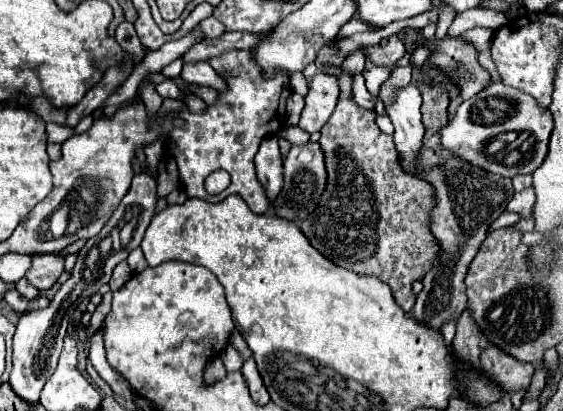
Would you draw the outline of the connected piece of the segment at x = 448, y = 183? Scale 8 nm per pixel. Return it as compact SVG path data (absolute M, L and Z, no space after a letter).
M416 83L416 87L422 93L422 123L424 123L424 139L418 153L416 163L416 177L430 183L434 187L436 203L430 211L430 231L434 239L440 245L438 257L432 263L432 269L422 279L422 291L418 293L416 305L412 309L414 319L422 321L428 327L440 329L446 319L456 319L462 309L466 309L466 285L464 277L466 271L476 257L482 241L486 239L488 227L492 221L496 221L504 211L514 195L512 181L502 175L492 175L484 169L478 169L476 165L470 165L468 161L460 159L456 153L448 151L440 143L440 131L448 123L448 91L444 91L440 85L426 85Z

